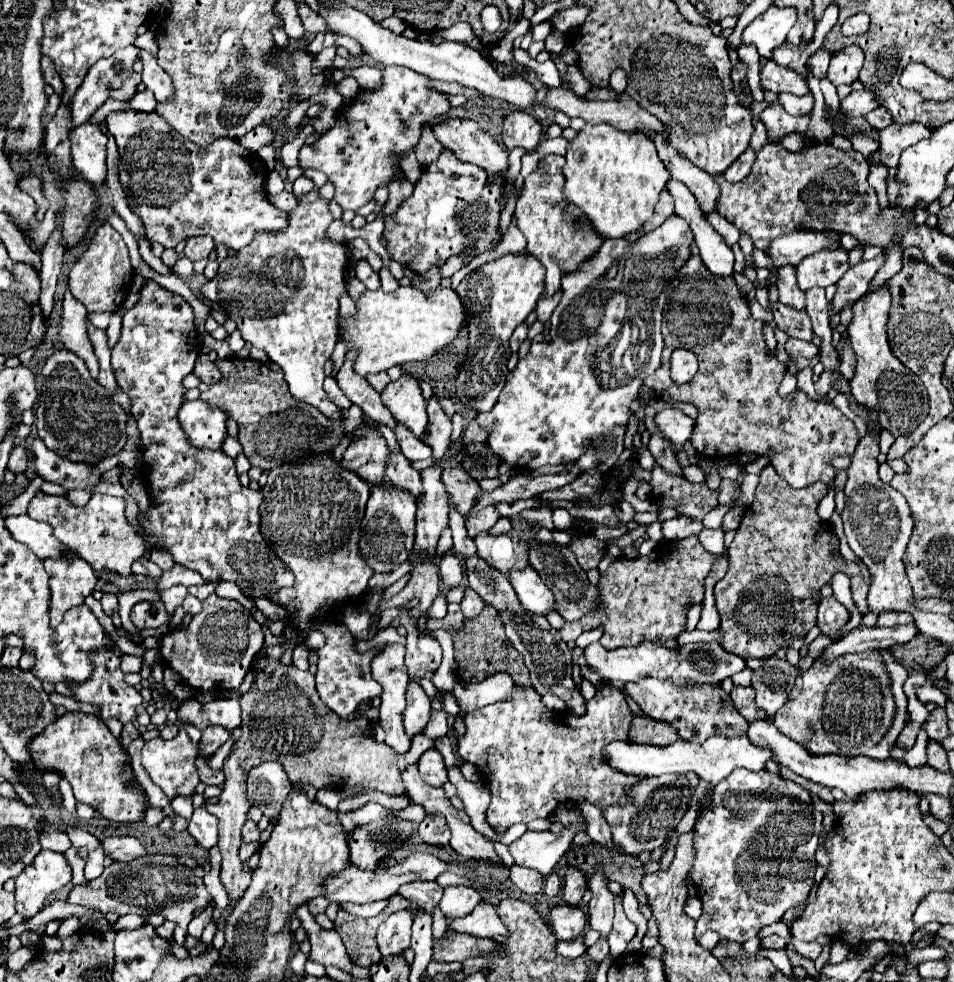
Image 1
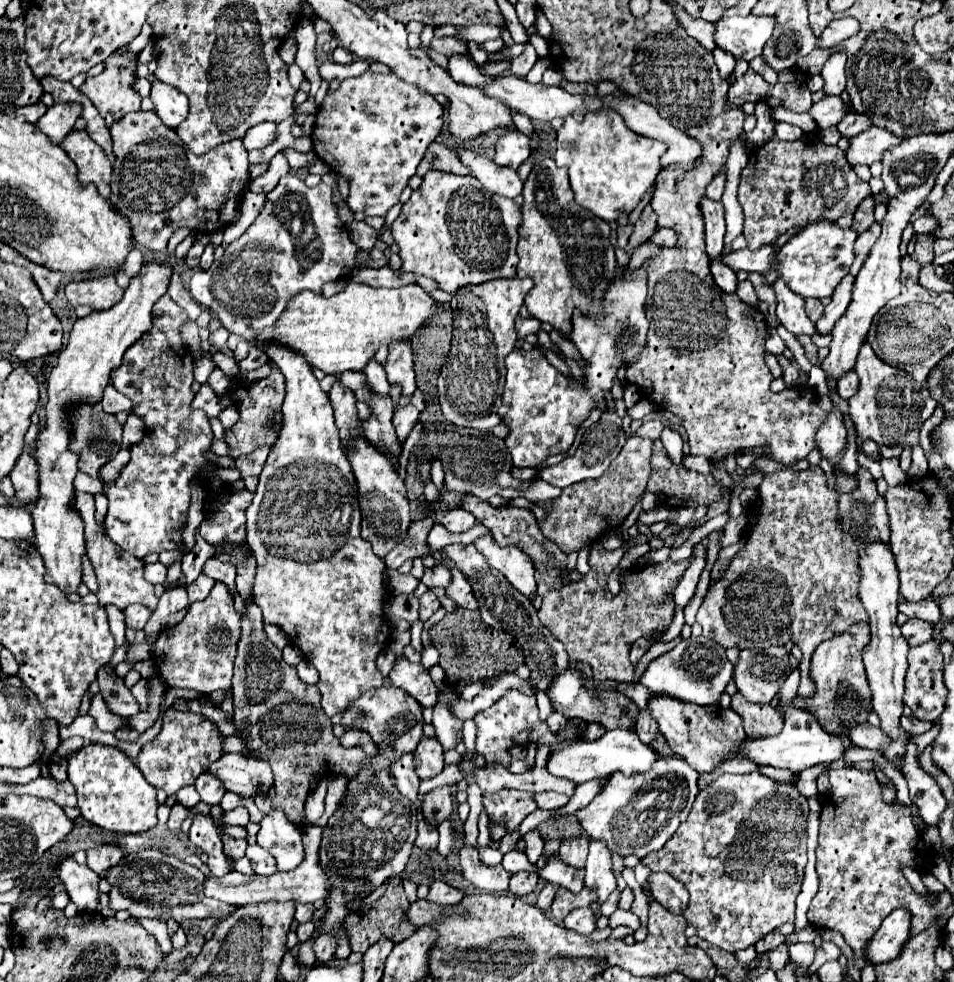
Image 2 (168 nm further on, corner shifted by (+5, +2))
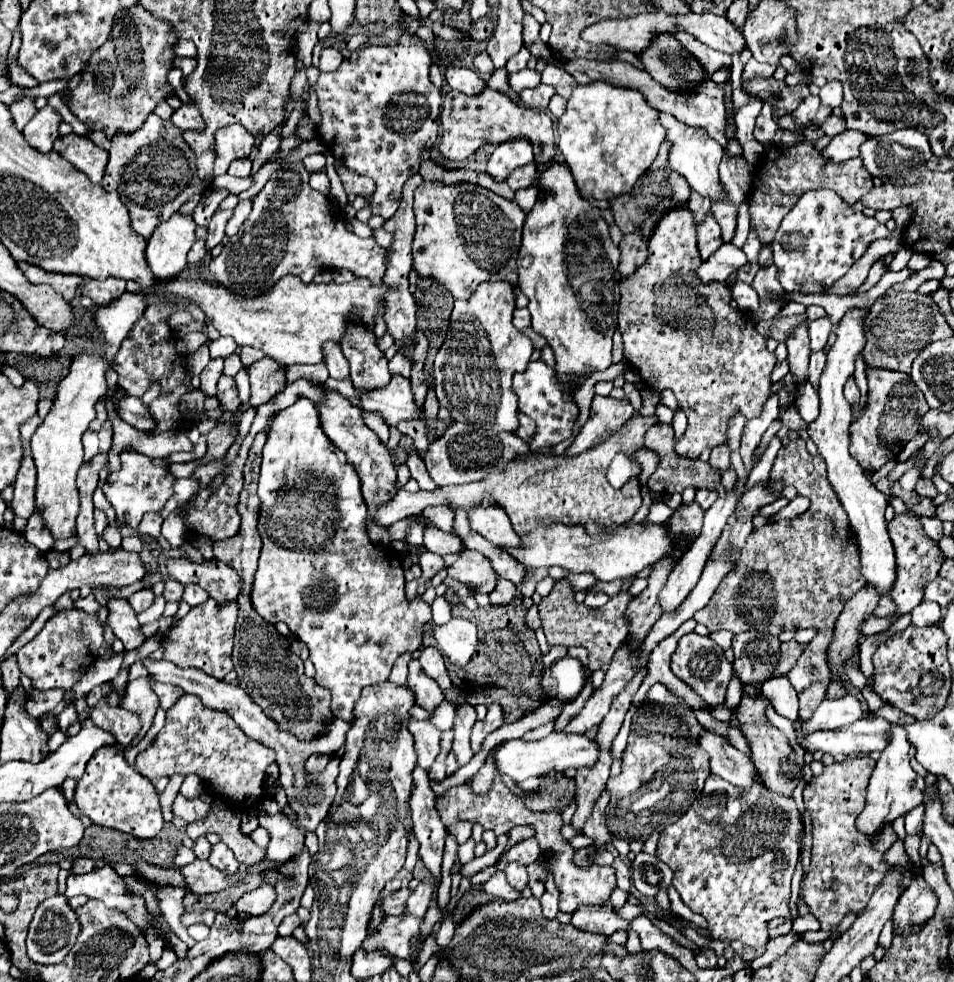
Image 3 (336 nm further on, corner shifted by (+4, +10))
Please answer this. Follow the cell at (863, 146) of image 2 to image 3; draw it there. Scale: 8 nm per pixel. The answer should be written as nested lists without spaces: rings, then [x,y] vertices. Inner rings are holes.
[[[845,130],[845,132],[833,136],[829,146],[823,148],[823,156],[827,156],[833,162],[845,162],[849,158],[857,158],[859,146],[867,140],[869,140],[867,134],[861,134],[857,130]]]

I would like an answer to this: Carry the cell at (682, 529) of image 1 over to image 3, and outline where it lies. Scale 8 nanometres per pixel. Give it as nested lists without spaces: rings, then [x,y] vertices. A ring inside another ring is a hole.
[[[707,488],[697,490],[697,494],[695,494],[695,500],[701,504],[703,510],[709,510],[709,506],[713,504],[713,498],[717,498],[717,492],[715,490],[707,490]]]

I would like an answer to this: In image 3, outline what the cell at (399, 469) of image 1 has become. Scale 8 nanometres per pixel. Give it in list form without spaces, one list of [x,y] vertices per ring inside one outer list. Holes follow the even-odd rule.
[[[355,320],[353,326],[349,326],[341,348],[351,366],[351,382],[359,392],[389,386],[391,372],[387,368],[387,358],[377,348],[377,338],[373,332],[365,330]]]

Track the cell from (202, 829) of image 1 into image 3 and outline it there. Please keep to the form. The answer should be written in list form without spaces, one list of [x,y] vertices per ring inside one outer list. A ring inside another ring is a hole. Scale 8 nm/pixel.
[[[223,842],[213,844],[213,850],[211,850],[211,856],[209,856],[209,862],[211,862],[215,868],[227,872],[227,874],[237,872],[237,866],[239,866],[239,862],[235,860],[233,852],[231,852]]]

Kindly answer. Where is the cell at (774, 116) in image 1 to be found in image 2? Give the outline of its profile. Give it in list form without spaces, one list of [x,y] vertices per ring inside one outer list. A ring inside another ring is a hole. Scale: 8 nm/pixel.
[[[772,138],[762,148],[750,154],[748,166],[742,170],[740,186],[738,186],[738,202],[744,212],[744,238],[750,250],[758,250],[764,244],[772,244],[780,234],[790,228],[806,226],[808,222],[816,222],[816,218],[832,218],[838,220],[844,214],[856,212],[860,202],[870,196],[870,184],[862,182],[854,168],[848,166],[844,152],[838,146],[826,146],[820,138],[804,138],[796,142],[782,142]]]

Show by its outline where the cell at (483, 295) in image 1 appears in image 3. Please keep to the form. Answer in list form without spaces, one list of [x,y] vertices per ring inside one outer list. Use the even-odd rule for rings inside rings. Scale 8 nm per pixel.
[[[481,282],[477,290],[467,300],[455,300],[451,312],[451,324],[447,330],[447,338],[437,352],[435,358],[435,392],[439,404],[449,408],[451,416],[457,422],[469,422],[471,426],[485,426],[485,428],[499,428],[505,432],[515,432],[517,422],[517,396],[511,392],[511,378],[515,372],[525,370],[533,344],[521,330],[517,330],[511,322],[511,314],[515,310],[515,296],[517,290],[509,282]]]

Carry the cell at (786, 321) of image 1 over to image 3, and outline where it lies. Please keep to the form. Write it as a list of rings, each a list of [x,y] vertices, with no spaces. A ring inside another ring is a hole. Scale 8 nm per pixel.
[[[825,350],[811,352],[811,360],[809,360],[809,380],[811,380],[811,384],[815,388],[817,388],[817,382],[819,382],[819,376],[821,376],[823,366],[825,366]]]

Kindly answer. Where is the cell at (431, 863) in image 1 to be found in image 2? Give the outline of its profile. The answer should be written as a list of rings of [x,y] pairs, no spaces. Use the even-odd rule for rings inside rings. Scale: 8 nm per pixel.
[[[312,824],[312,826],[306,826],[302,830],[302,842],[304,842],[306,858],[296,870],[292,870],[288,874],[276,872],[276,874],[270,874],[270,876],[258,876],[258,874],[244,876],[244,874],[232,870],[222,878],[206,876],[204,894],[210,896],[210,898],[228,902],[228,904],[238,904],[238,906],[260,904],[260,902],[288,902],[288,900],[304,904],[304,902],[322,900],[324,894],[328,894],[328,876],[324,874],[324,870],[318,864],[318,840],[320,840],[320,826]]]

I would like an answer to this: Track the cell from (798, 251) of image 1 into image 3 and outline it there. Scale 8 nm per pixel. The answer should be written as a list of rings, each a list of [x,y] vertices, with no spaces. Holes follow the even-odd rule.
[[[723,244],[707,262],[699,266],[697,274],[703,282],[709,280],[723,282],[745,264],[747,264],[747,256],[741,248],[737,248],[735,244]]]

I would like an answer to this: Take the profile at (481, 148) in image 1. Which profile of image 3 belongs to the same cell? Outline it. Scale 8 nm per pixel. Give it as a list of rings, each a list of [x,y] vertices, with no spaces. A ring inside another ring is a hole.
[[[531,162],[531,164],[519,166],[517,170],[513,170],[513,174],[505,182],[509,184],[511,190],[519,190],[519,188],[535,184],[535,180],[537,180],[537,172],[535,172],[535,164]]]

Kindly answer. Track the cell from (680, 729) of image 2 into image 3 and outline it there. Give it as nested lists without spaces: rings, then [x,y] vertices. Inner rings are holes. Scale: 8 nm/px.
[[[703,730],[703,734],[697,736],[697,748],[709,754],[709,766],[713,774],[725,778],[727,782],[739,788],[749,788],[753,784],[753,762],[749,762],[743,752],[729,744],[727,738],[713,734],[711,730]]]

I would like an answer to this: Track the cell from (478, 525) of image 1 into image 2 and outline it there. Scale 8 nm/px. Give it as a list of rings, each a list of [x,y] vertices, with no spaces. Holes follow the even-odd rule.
[[[450,510],[440,518],[440,524],[448,532],[466,532],[474,526],[474,522],[476,522],[476,518],[468,510]]]

